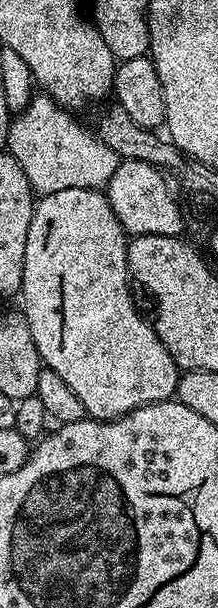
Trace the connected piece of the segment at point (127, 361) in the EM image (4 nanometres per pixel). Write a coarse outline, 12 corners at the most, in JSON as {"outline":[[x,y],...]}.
{"outline":[[101,189],[34,203],[21,313],[99,420],[180,371]]}

